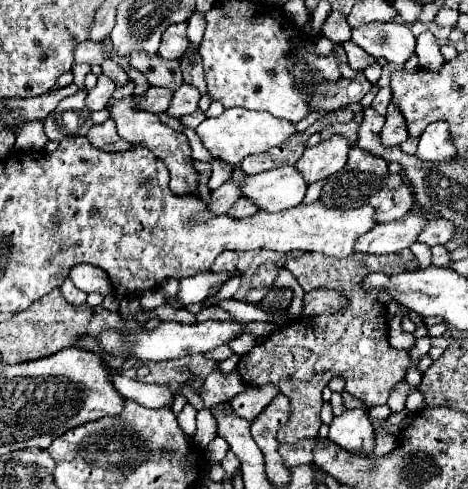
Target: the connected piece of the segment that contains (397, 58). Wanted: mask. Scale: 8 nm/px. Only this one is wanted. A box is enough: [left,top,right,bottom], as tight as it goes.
[352,23,416,65]

